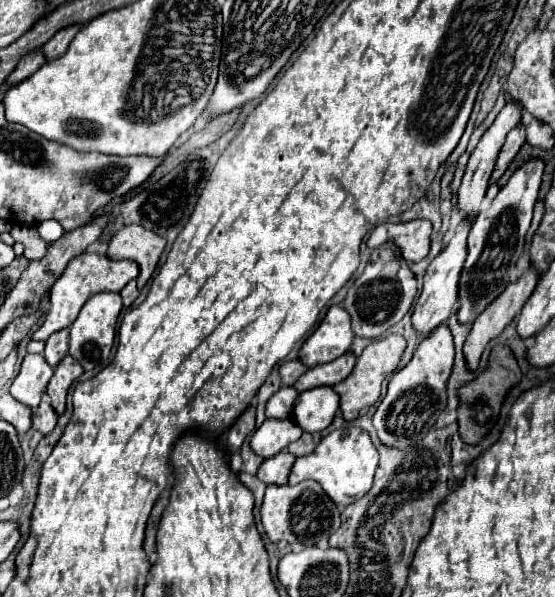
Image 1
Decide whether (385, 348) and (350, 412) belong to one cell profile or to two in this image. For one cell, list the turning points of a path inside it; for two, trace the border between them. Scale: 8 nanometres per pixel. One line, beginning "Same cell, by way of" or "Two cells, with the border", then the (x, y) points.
Same cell, by way of (371, 397)

